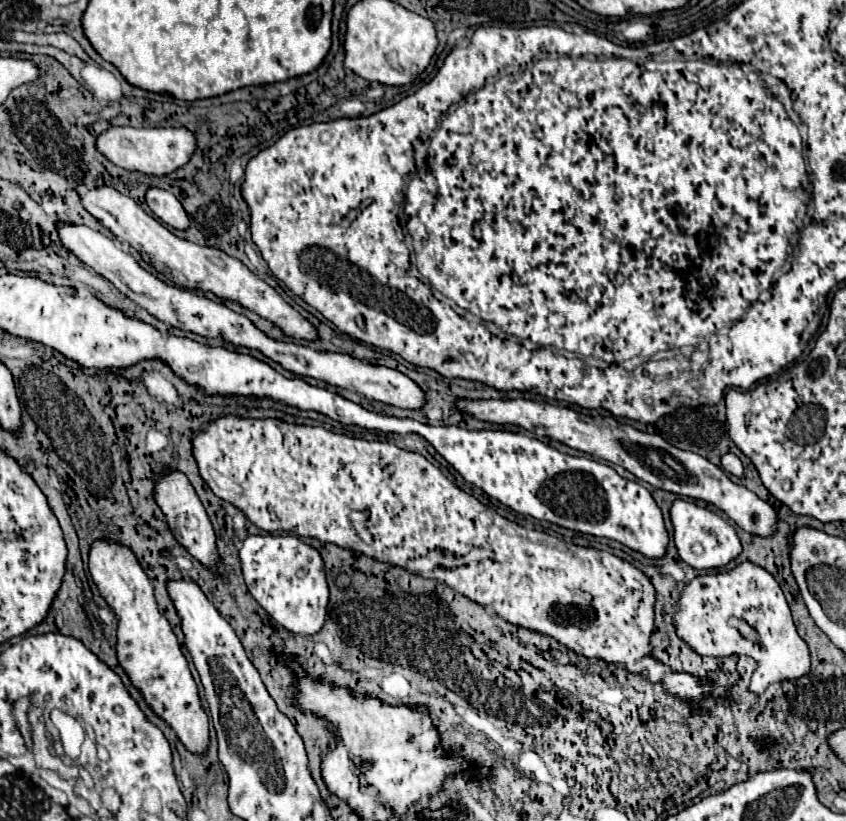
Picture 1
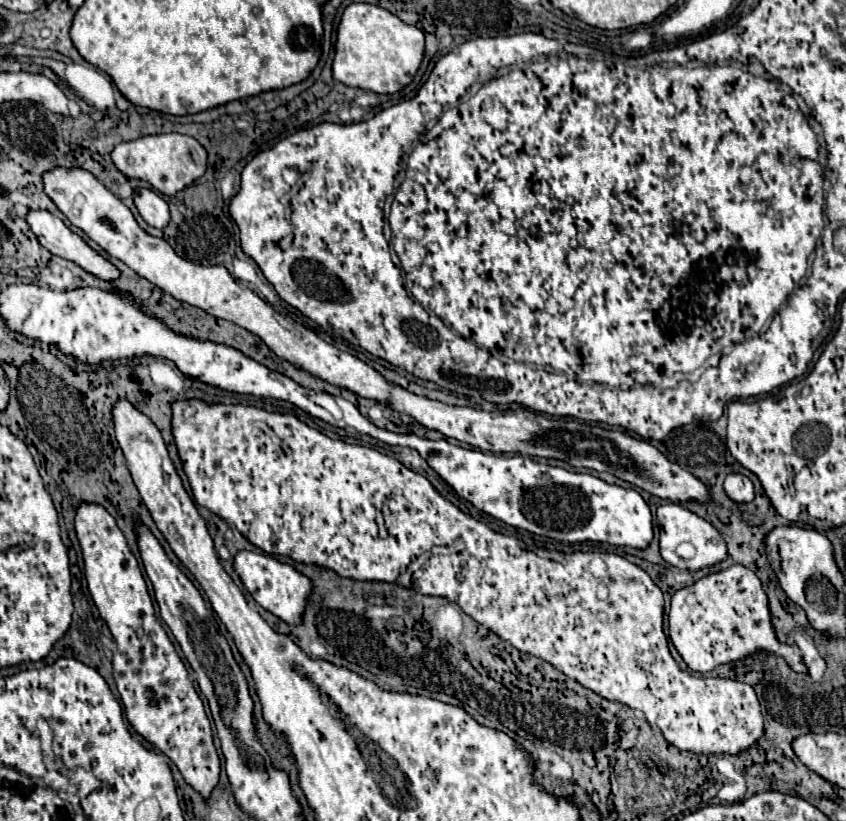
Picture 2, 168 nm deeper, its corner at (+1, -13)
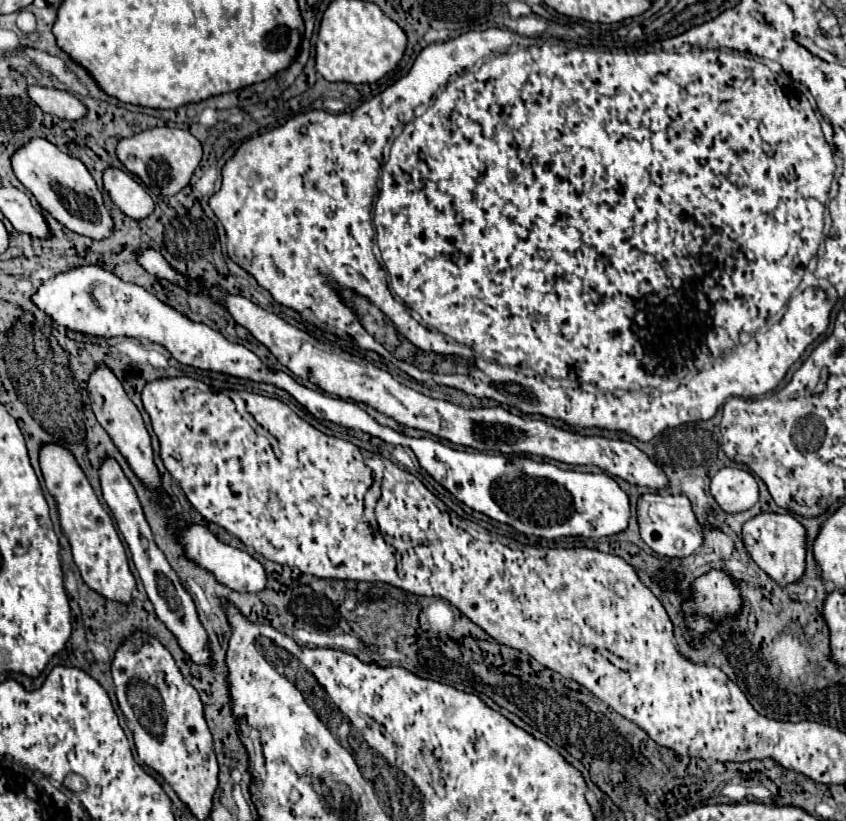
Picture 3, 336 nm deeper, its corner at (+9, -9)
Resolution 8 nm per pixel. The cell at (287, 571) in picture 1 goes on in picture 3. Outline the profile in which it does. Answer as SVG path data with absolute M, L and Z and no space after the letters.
M192 525L190 529L184 529L180 535L180 541L184 543L184 549L188 553L188 557L192 561L196 561L200 567L212 571L216 575L216 579L224 585L228 585L234 591L248 591L248 593L260 593L266 589L268 577L266 577L266 569L260 561L256 561L254 557L250 557L246 551L230 547L226 543L220 543L206 527L200 525Z

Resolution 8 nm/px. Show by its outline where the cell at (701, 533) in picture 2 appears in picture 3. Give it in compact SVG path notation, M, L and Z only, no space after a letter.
M646 493L638 499L638 525L644 543L658 555L684 559L694 555L702 543L702 527L696 521L696 515L690 507L690 501L684 495L668 495L668 493Z

